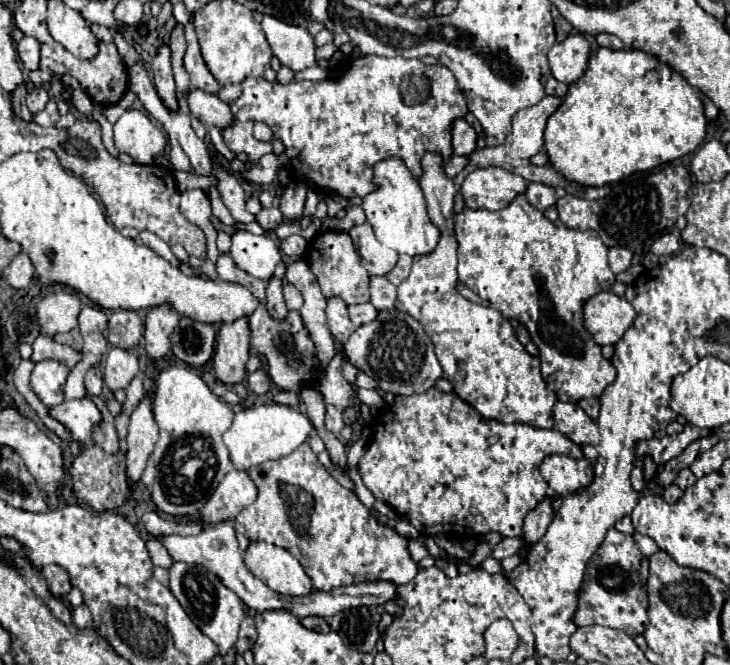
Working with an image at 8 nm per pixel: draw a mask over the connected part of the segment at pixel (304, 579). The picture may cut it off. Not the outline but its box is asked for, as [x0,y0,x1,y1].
[244,542,312,596]

